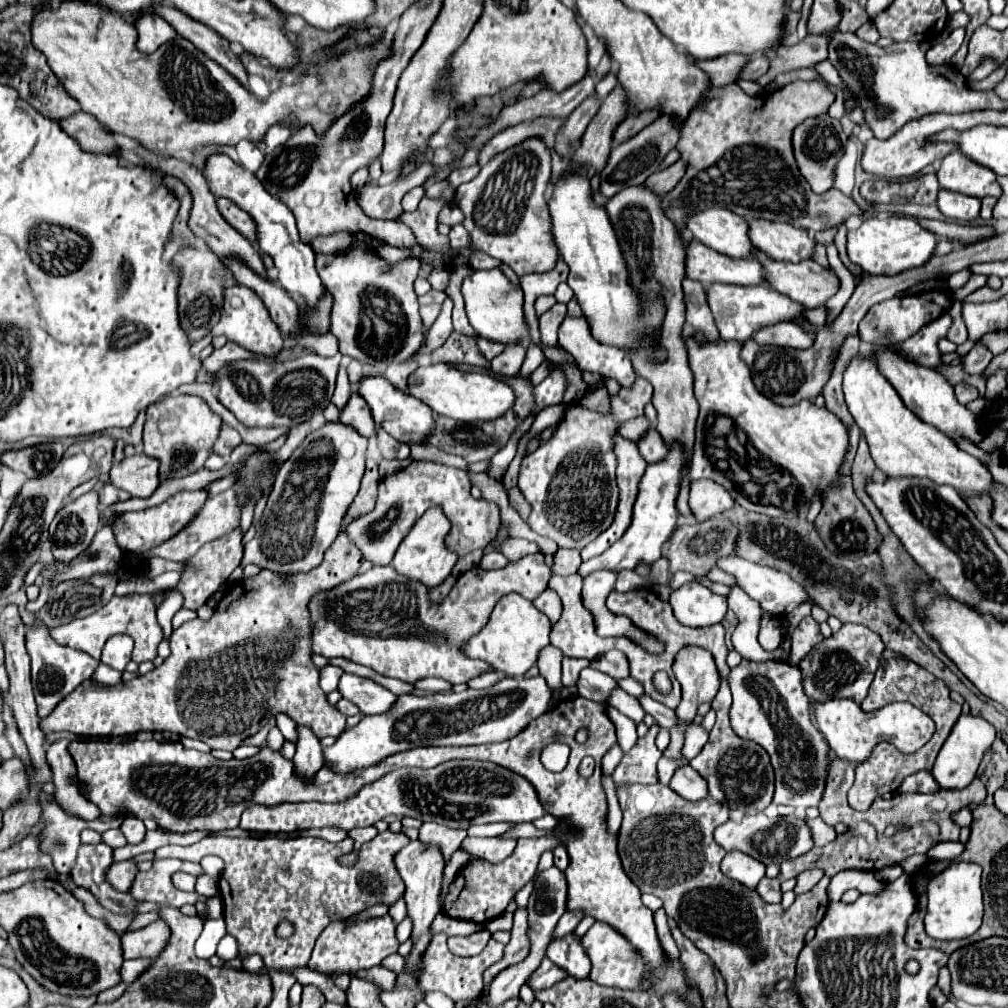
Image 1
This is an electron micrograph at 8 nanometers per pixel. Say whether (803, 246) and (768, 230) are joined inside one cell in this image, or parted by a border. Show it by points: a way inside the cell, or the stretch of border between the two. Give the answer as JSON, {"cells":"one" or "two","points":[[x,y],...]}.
{"cells":"one","points":[[786,244]]}

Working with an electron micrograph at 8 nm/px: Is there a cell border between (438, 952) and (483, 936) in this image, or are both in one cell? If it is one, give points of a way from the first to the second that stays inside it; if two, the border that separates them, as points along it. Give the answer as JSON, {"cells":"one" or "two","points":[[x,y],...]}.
{"cells":"two","points":[[449,936],[449,949],[451,953],[457,956],[457,959],[479,955],[486,948],[492,937]]}

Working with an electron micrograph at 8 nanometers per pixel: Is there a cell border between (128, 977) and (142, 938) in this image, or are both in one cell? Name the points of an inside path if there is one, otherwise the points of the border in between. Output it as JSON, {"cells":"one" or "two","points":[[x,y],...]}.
{"cells":"two","points":[[124,960],[136,959],[139,957],[154,959]]}

